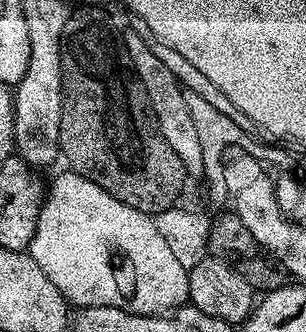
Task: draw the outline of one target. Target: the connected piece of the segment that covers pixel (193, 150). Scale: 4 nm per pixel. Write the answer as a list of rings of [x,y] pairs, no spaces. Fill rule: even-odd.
[[[126,31],[124,35],[125,48],[129,51],[130,62],[133,63],[132,75],[137,77],[151,102],[151,110],[167,146],[171,146],[171,150],[179,154],[179,162],[183,162],[190,177],[200,177],[203,173],[203,149],[199,147],[199,133],[195,131],[195,122],[187,110],[186,89],[182,88],[175,74],[171,74],[171,70],[167,70],[167,66],[159,62],[159,57],[151,50],[151,46],[147,46],[147,42],[143,42],[143,38],[139,38],[139,34]]]

